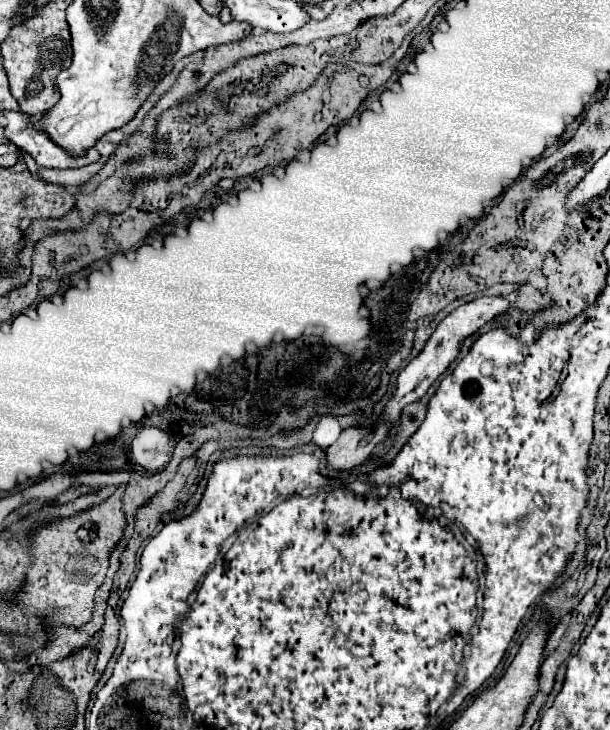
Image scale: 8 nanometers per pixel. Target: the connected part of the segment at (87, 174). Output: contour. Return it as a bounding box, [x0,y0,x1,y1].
[37,163,103,187]

